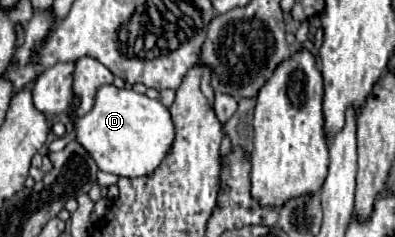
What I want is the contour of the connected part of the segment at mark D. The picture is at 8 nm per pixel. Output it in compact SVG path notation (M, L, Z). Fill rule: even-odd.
M113 84L101 86L93 110L83 118L73 120L73 124L77 130L77 142L93 156L99 170L125 178L151 176L151 172L155 172L155 168L167 158L175 140L171 114L159 100L151 100L135 90L119 90Z

